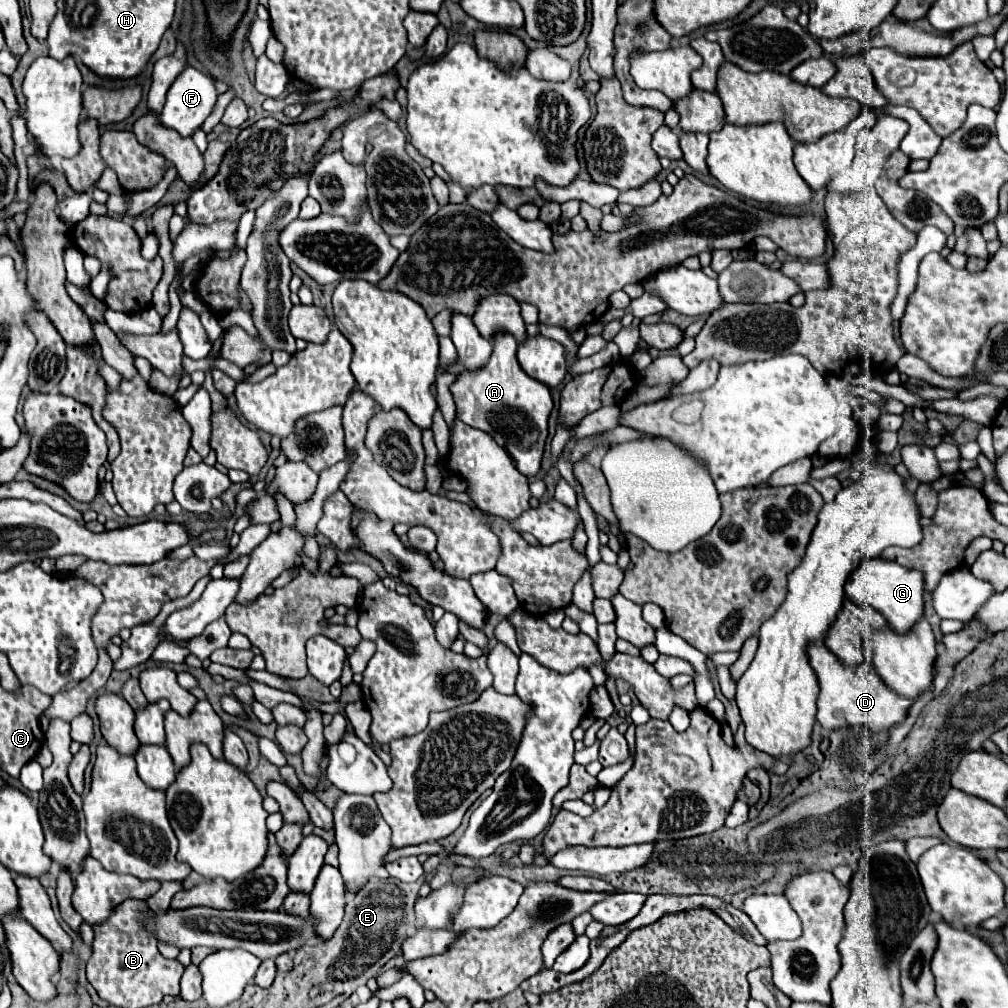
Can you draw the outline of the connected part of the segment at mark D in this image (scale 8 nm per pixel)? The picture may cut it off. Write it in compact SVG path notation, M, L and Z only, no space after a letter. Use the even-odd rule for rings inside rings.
M823 644L809 646L807 654L821 686L817 698L817 720L825 730L833 732L849 726L863 726L871 732L883 732L895 728L907 718L913 702L901 698L899 694L893 694L893 690L889 690L881 682L881 678L877 678L877 672L871 662L865 662L859 668L843 666Z

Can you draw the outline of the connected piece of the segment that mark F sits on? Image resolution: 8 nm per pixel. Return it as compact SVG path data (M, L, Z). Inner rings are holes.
M187 66L177 80L173 82L173 86L167 92L167 102L159 114L161 124L175 128L181 136L191 136L195 132L197 126L201 126L205 122L205 118L213 112L217 102L217 90L213 86L213 80L209 76L205 76L201 70Z

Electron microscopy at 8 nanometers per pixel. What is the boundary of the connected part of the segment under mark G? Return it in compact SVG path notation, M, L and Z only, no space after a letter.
M867 558L849 578L845 586L845 596L851 602L865 604L881 612L887 620L887 624L901 636L909 634L913 626L925 616L925 576L919 570L903 568L895 562L883 562L881 558Z

